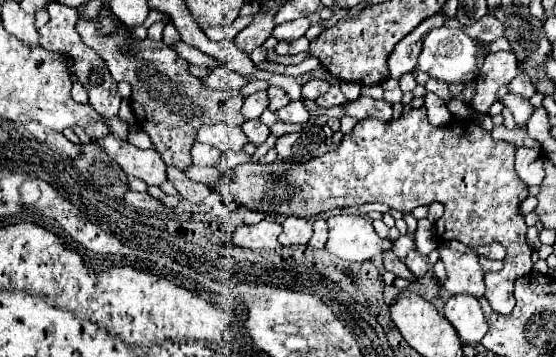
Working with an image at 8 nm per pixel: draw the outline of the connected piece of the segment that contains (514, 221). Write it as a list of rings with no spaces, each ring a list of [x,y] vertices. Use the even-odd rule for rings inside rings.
[[[412,108],[396,120],[382,122],[378,118],[360,120],[350,134],[342,138],[336,150],[326,152],[324,156],[312,158],[304,164],[294,162],[248,162],[240,166],[252,168],[252,186],[250,198],[266,204],[266,212],[312,212],[322,214],[334,208],[346,206],[362,206],[368,202],[384,202],[394,210],[404,214],[412,212],[416,206],[428,206],[432,202],[444,204],[444,216],[434,224],[440,240],[460,240],[470,248],[478,248],[482,244],[500,242],[506,248],[504,268],[500,272],[486,272],[486,300],[492,310],[498,314],[510,314],[514,308],[514,282],[516,278],[530,274],[530,246],[526,244],[526,222],[520,214],[520,202],[528,196],[528,186],[518,178],[514,170],[514,152],[516,146],[508,142],[492,140],[490,132],[484,130],[474,120],[454,120],[452,126],[432,126],[426,118],[426,108]]]

